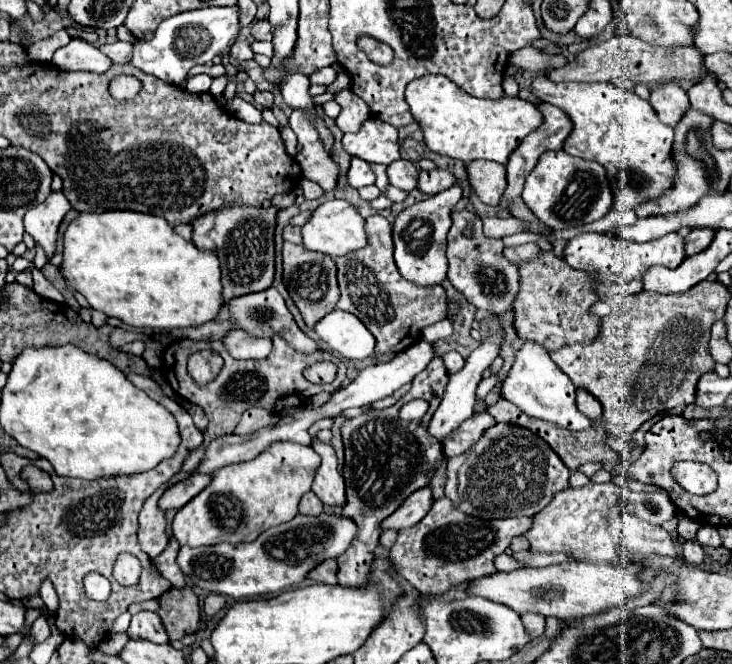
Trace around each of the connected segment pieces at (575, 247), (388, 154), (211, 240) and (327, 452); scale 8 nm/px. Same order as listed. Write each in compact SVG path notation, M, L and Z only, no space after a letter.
M583 233L583 235L569 239L565 247L565 261L569 263L569 267L587 271L589 275L595 275L603 283L603 285L597 285L597 295L601 299L641 293L643 289L641 277L651 265L665 265L669 269L675 269L681 265L683 259L685 259L685 241L677 233L669 233L649 243L625 243L623 239L615 235Z
M375 117L367 119L359 133L343 135L343 147L349 155L369 163L389 165L401 157L397 129Z
M227 207L193 219L193 243L213 251L221 261L221 283L225 301L247 293L265 291L275 279L275 225L279 207Z
M315 443L311 447L323 459L311 491L321 499L323 505L329 505L329 507L343 505L345 503L345 481L343 481L341 473L337 471L337 457L335 457L333 447L329 447L325 443Z

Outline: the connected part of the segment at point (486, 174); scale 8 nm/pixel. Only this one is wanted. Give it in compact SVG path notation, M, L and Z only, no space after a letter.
M473 161L467 165L467 175L469 175L471 187L475 189L475 195L485 205L497 207L507 187L505 165L489 163L489 161Z

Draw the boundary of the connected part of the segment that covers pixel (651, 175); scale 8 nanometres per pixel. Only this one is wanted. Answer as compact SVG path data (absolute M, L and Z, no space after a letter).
M547 77L533 81L533 95L557 105L573 121L573 133L563 151L573 157L597 161L605 167L613 191L613 209L631 211L647 199L659 199L673 187L673 127L663 125L649 101L613 83L553 83Z

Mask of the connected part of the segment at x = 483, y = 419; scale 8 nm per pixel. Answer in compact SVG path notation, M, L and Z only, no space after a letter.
M481 411L481 413L473 413L469 419L465 419L465 423L461 423L461 427L457 427L457 431L453 431L453 435L449 435L449 439L443 439L443 453L447 457L455 457L465 453L473 443L477 443L477 439L483 435L483 431L487 427L491 427L495 423L495 419Z

